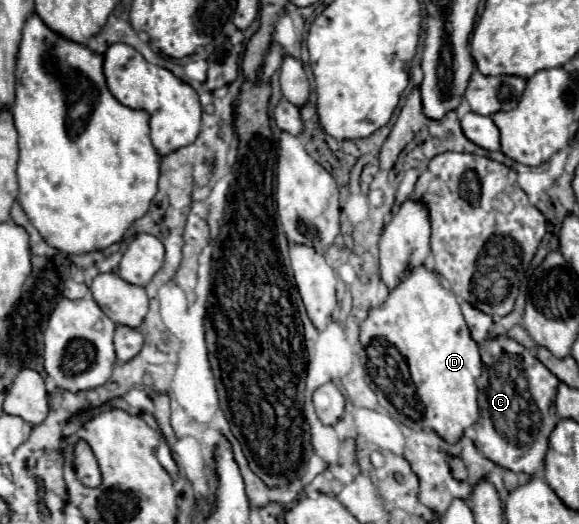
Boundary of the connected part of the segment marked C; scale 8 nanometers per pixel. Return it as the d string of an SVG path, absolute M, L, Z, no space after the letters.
M488 339L484 373L478 379L480 419L476 421L476 447L494 463L534 475L542 471L550 429L558 423L554 399L560 381L520 343L512 339Z

